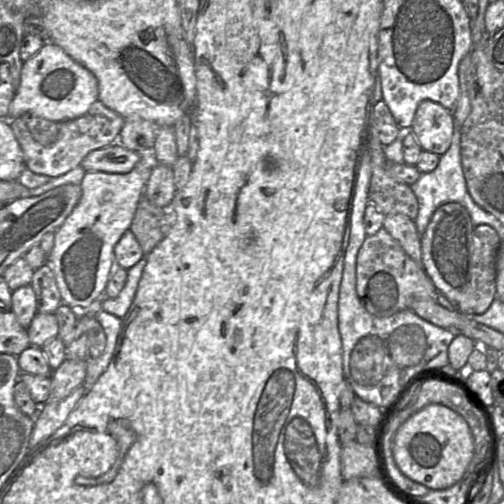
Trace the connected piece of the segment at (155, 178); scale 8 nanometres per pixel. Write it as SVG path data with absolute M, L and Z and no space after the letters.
M157 164L145 185L143 195L152 204L169 209L176 191L173 167Z

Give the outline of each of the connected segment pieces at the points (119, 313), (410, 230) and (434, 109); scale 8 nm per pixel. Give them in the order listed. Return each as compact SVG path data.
M144 257L127 270L127 280L124 288L121 290L116 298L102 298L102 310L112 315L115 315L120 319L125 316L135 296L145 265L146 258Z
M388 214L385 215L383 227L399 242L412 260L422 264L421 235L414 220L403 214Z
M432 100L419 103L411 132L422 150L442 156L452 144L454 130L453 111Z

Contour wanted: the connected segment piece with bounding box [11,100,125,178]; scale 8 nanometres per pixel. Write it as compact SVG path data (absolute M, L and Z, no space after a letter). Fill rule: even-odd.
M97 100L82 116L58 123L57 139L47 146L34 140L21 116L12 122L11 128L23 152L26 168L33 173L55 178L78 167L91 151L114 144L124 123L121 115Z

